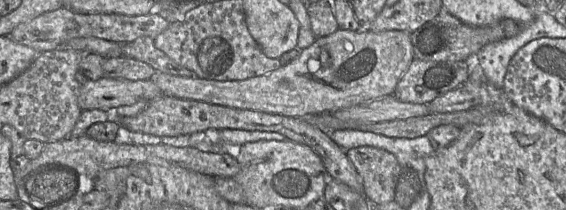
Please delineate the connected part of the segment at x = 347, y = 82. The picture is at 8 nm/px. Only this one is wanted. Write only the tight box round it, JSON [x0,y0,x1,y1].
[151,28,413,118]

